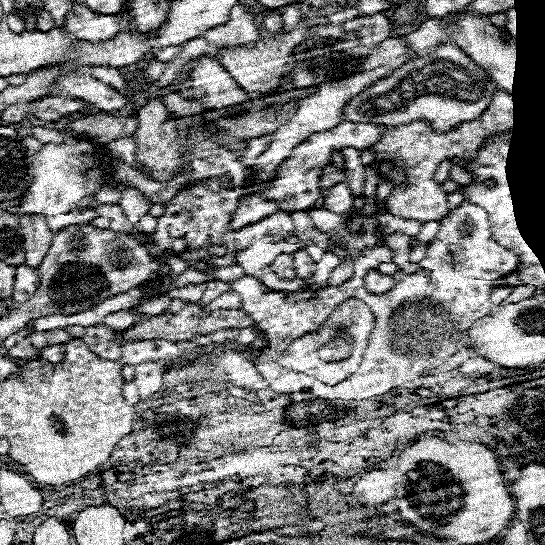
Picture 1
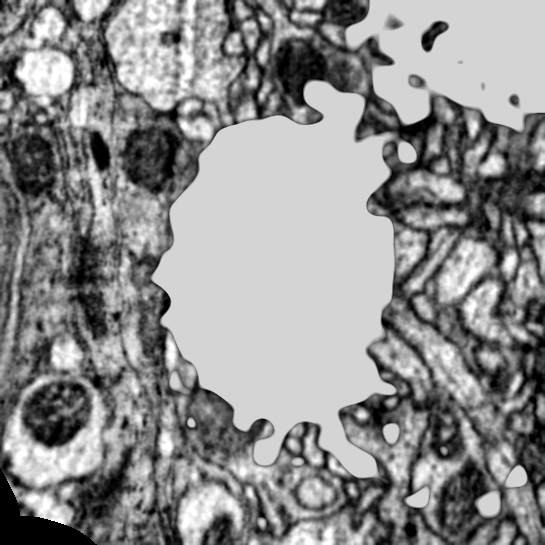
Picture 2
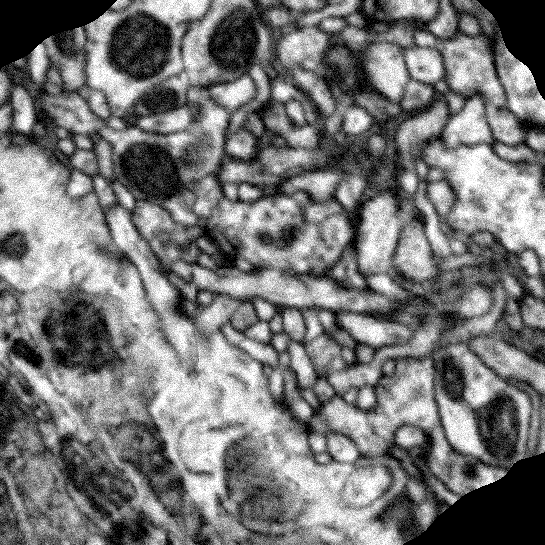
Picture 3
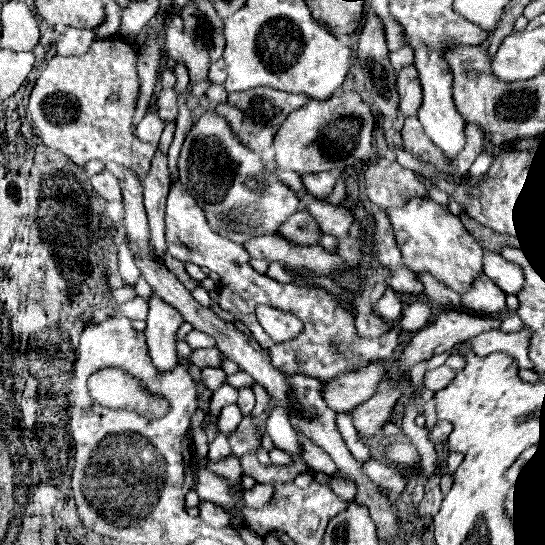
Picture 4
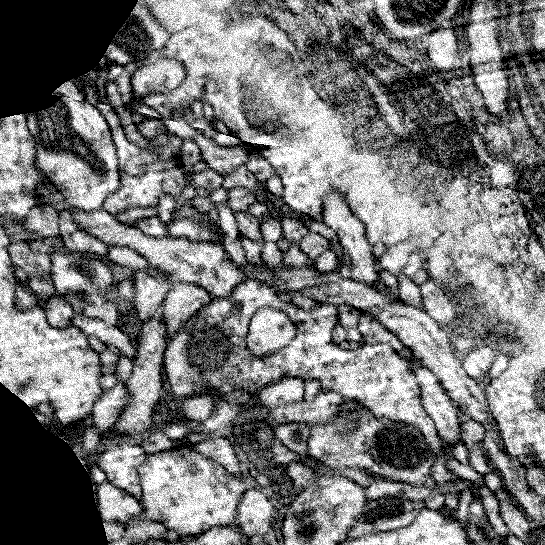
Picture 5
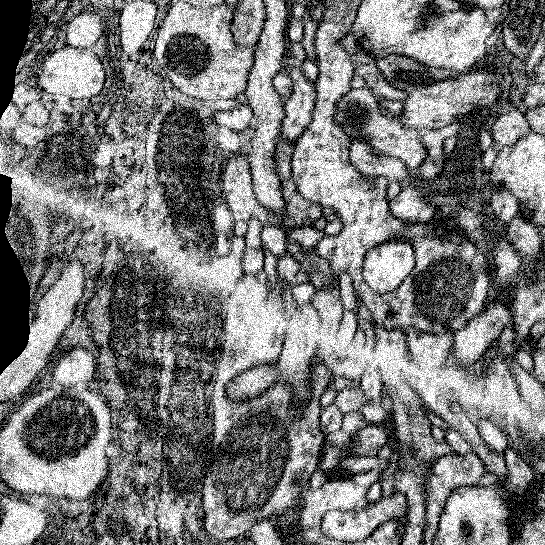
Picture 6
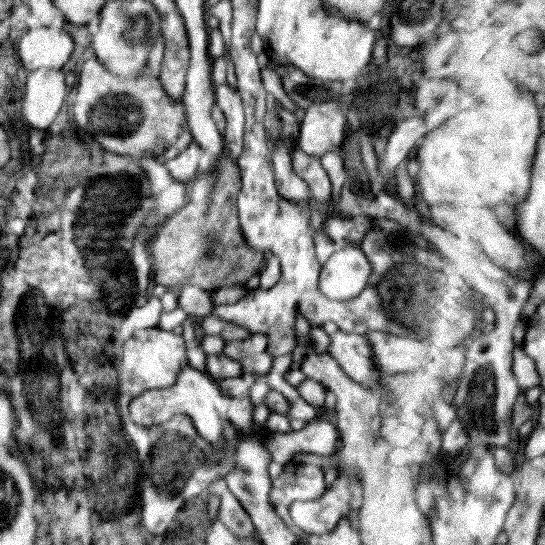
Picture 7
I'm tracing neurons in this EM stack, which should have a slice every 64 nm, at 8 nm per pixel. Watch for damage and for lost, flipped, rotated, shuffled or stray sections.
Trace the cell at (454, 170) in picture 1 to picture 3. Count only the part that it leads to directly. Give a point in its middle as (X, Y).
(416, 491)

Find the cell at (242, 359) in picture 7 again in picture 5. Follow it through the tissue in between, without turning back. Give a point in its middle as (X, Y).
(294, 257)

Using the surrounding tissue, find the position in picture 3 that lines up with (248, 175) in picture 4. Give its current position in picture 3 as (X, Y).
(183, 154)

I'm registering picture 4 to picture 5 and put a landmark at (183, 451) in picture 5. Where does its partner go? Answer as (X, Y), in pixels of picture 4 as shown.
(417, 276)

